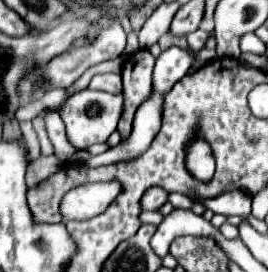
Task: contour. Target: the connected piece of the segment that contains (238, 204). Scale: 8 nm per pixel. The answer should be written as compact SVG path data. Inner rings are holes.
M229 190L227 194L221 194L217 198L205 200L203 204L213 210L215 214L237 214L237 216L247 216L251 214L251 194L247 194L245 190Z

